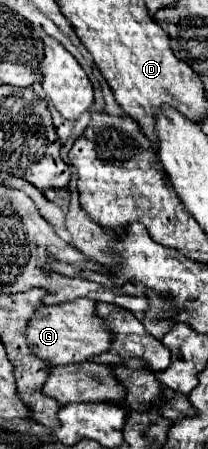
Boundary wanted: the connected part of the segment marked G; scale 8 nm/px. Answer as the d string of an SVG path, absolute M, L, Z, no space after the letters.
M87 297L49 307L41 305L39 309L35 309L35 315L31 315L31 319L27 321L25 339L29 351L51 365L81 363L93 355L105 353L111 345L111 335L105 331L103 319L95 315L95 301Z

